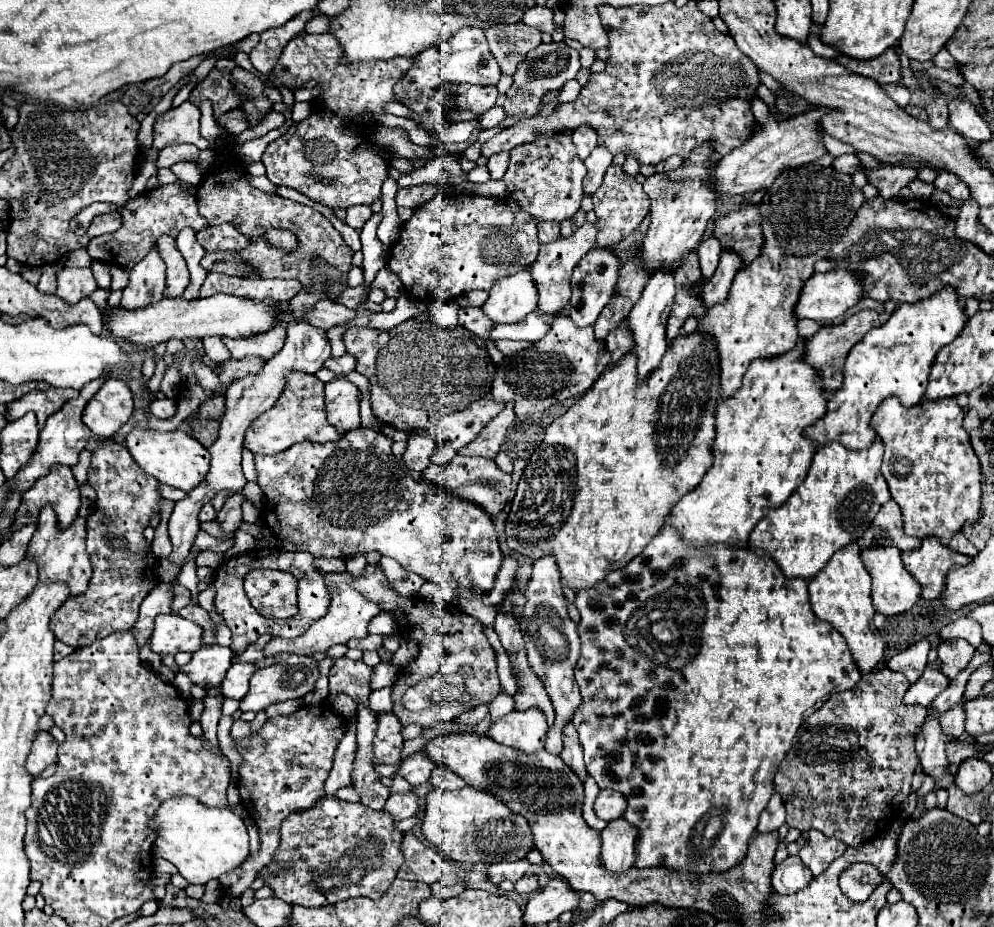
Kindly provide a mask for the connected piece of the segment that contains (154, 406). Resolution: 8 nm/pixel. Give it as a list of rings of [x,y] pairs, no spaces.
[[[170,398],[154,400],[150,404],[150,412],[160,420],[168,420],[168,418],[172,418],[176,414],[176,400],[170,400]]]

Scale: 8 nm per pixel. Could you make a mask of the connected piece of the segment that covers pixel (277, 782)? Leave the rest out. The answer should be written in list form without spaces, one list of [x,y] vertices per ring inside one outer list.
[[[320,706],[312,708],[310,712],[298,710],[292,716],[268,718],[256,734],[250,734],[248,748],[244,748],[238,740],[232,740],[232,746],[242,756],[238,770],[238,790],[246,802],[244,810],[258,826],[260,852],[258,856],[248,858],[248,864],[242,864],[220,878],[220,884],[226,890],[222,908],[228,906],[228,898],[236,898],[252,886],[258,870],[274,862],[274,854],[280,846],[282,820],[294,812],[312,808],[324,796],[324,782],[332,770],[334,752],[344,732],[346,720],[334,714],[330,706]]]

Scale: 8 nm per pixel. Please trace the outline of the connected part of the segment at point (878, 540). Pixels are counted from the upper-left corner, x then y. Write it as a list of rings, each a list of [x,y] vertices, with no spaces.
[[[890,500],[886,504],[882,504],[882,508],[878,510],[870,528],[858,540],[858,546],[860,548],[896,546],[900,550],[914,550],[920,546],[920,542],[922,542],[920,538],[910,538],[902,530],[902,510],[894,500]]]

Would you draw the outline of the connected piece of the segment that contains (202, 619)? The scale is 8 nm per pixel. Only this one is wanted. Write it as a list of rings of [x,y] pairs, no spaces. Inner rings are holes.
[[[196,600],[188,602],[188,606],[184,606],[178,614],[192,620],[192,622],[196,622],[198,626],[202,626],[202,630],[204,630],[204,646],[214,644],[214,622],[210,620],[208,612],[204,608],[200,608],[200,604]]]

